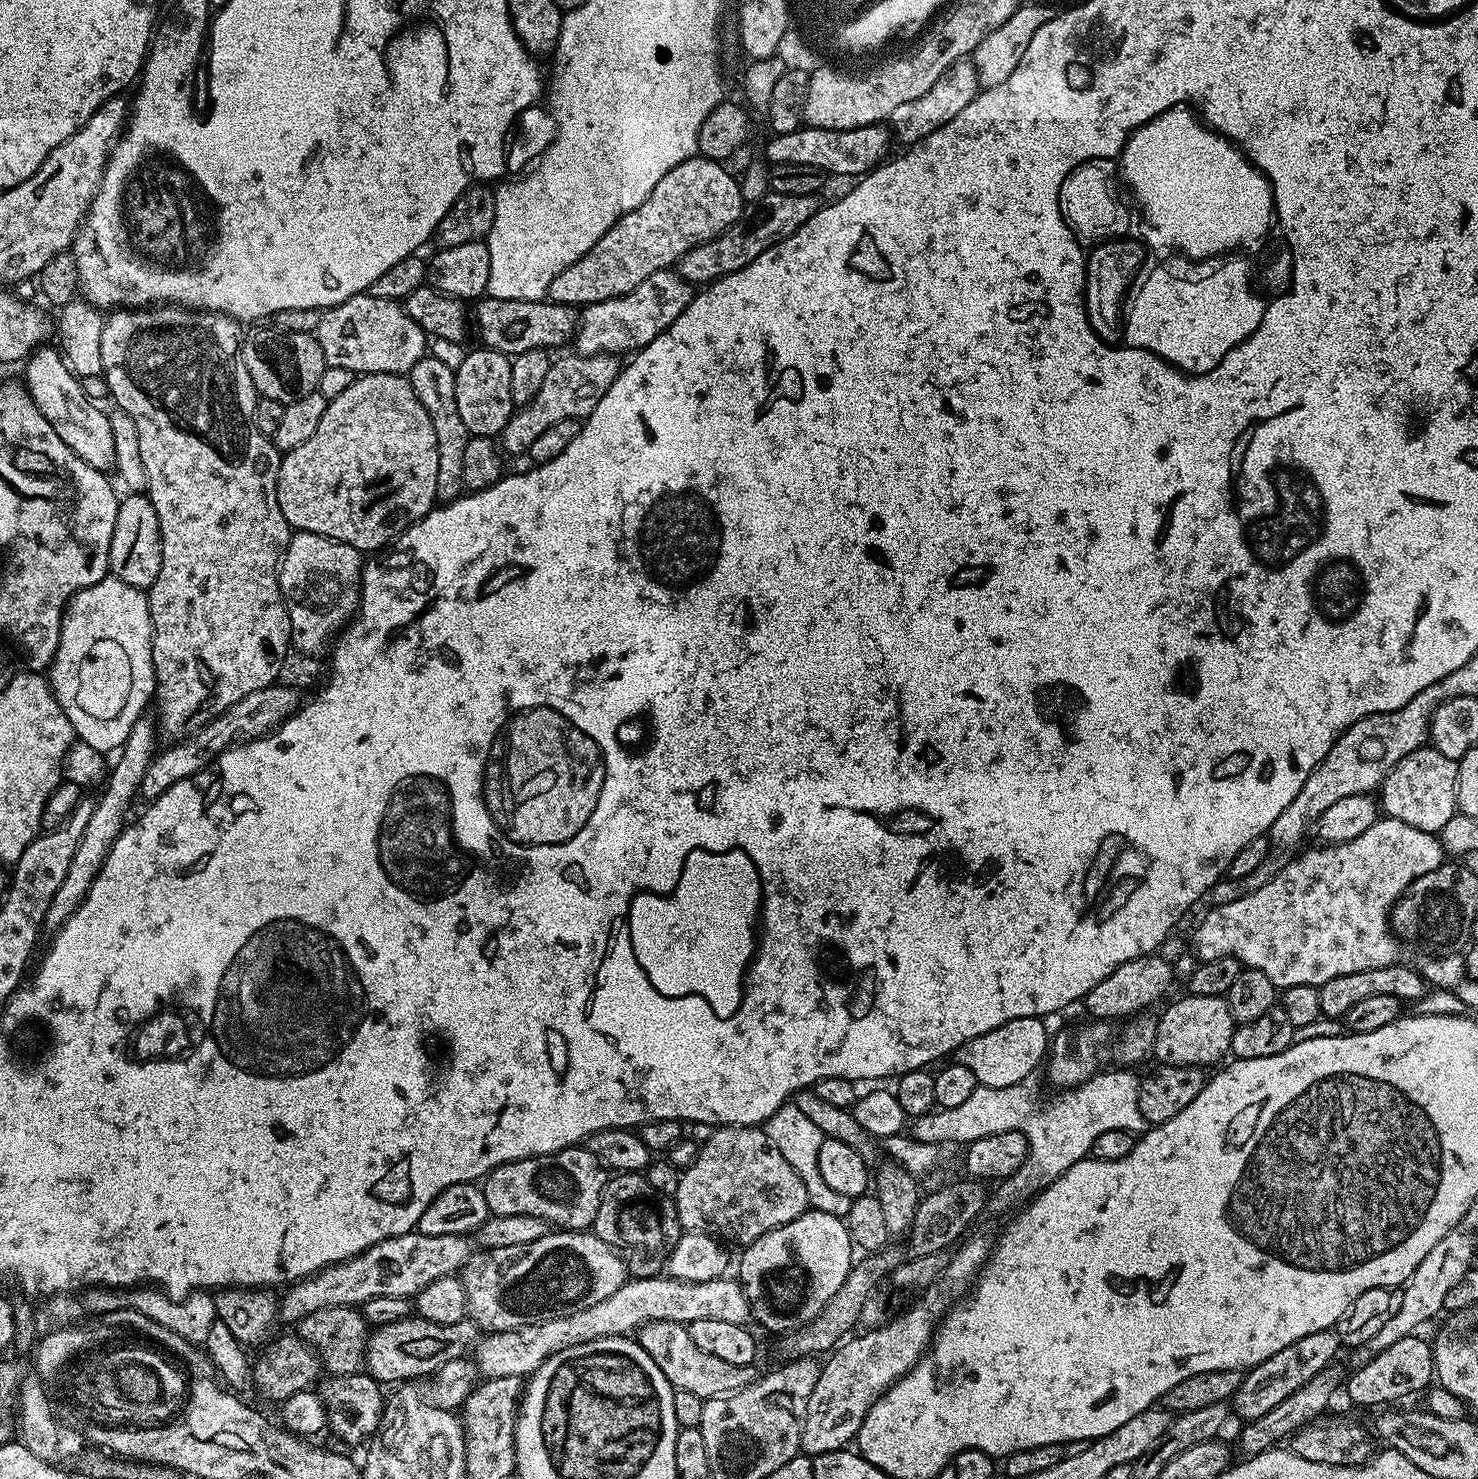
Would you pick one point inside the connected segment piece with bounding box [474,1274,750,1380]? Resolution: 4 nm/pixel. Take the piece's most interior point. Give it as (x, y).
(651, 1296)

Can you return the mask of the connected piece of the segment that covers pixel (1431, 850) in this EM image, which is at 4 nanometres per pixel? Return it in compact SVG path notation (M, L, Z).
M1381 818L1366 834L1358 834L1358 838L1345 844L1316 847L1320 848L1301 851L1297 860L1289 859L1262 890L1254 890L1254 894L1246 894L1238 902L1226 902L1226 906L1209 907L1204 921L1196 928L1196 960L1232 956L1243 967L1262 970L1280 990L1303 984L1319 986L1342 974L1358 974L1367 968L1397 963L1398 944L1390 931L1390 909L1418 877L1445 863L1446 853L1439 839L1433 833L1406 826L1401 820Z

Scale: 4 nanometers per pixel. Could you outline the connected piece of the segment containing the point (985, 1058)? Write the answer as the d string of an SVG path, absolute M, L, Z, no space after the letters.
M1039 1016L1014 1018L970 1042L954 1053L955 1063L966 1066L982 1088L1005 1088L1025 1083L1036 1067L1045 1063L1050 1051L1050 1031Z

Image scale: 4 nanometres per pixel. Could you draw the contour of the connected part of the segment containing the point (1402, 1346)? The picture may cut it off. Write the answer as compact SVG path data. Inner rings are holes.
M1420 1334L1408 1335L1381 1352L1368 1356L1369 1360L1353 1374L1347 1377L1348 1396L1364 1408L1375 1404L1392 1406L1395 1400L1404 1400L1415 1392L1423 1393L1434 1380L1434 1348L1420 1337Z

